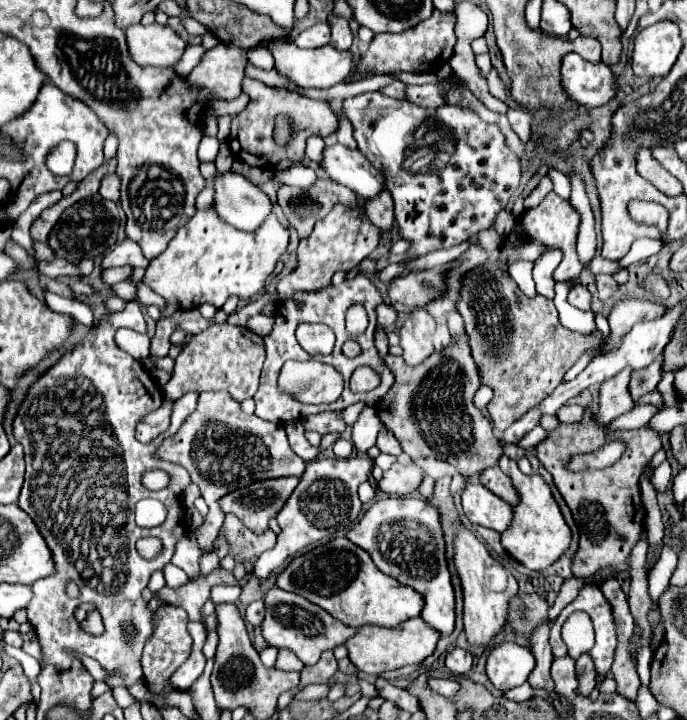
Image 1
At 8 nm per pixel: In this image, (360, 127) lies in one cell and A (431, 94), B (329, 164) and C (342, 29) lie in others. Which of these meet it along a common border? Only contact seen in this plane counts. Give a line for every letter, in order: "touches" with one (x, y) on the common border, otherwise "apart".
A: touches (423, 106)
B: touches (372, 165)
C: apart

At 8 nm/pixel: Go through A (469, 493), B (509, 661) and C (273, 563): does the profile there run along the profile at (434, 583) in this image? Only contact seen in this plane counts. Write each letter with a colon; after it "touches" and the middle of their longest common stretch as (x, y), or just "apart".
A: apart
B: apart
C: touches (350, 527)

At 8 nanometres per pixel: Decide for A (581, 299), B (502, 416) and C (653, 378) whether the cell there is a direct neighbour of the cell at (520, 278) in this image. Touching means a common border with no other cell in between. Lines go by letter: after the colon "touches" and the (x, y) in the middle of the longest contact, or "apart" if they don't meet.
A: apart
B: touches (520, 289)
C: apart

